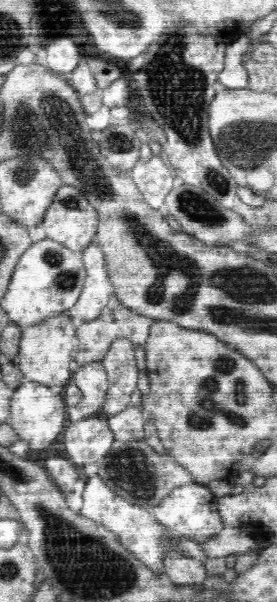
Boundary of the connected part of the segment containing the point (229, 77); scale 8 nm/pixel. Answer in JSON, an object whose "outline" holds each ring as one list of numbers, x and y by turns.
{"outline":[[244,33,226,42,225,65,218,78,226,88,247,88,249,76,244,66,244,54,247,54,253,44,252,40]]}

